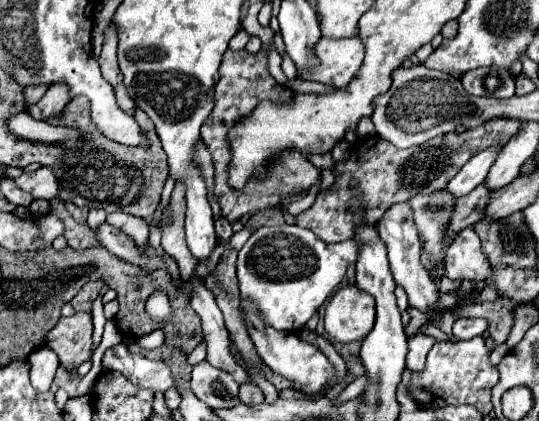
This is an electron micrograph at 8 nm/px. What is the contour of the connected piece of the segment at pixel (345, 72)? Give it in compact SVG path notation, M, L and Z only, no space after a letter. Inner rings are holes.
M358 36L338 40L320 38L316 42L314 56L320 60L320 64L316 68L308 68L308 72L296 70L296 78L342 88L358 72L364 58L364 46L360 44Z

